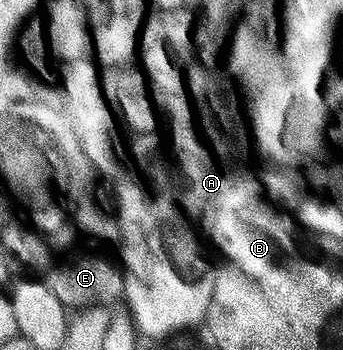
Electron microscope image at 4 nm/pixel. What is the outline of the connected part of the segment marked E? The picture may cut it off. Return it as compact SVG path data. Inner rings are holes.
M68 231L56 239L60 252L55 252L56 271L43 276L42 282L62 301L65 309L87 309L90 307L108 307L115 299L123 296L126 275L120 272L115 263L116 251L108 239L83 239L80 235Z

